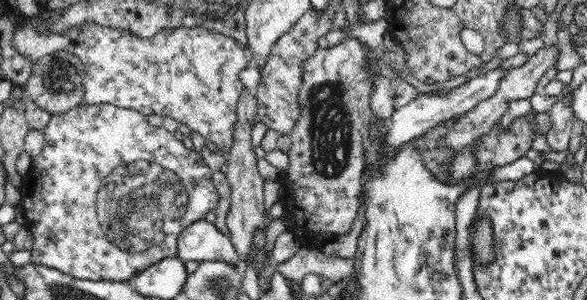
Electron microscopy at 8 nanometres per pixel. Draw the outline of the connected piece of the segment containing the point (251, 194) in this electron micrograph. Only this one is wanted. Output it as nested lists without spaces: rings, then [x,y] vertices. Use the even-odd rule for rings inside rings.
[[[247,88],[241,92],[237,106],[237,115],[238,122],[234,129],[233,143],[231,149],[225,155],[228,162],[226,163],[224,174],[231,186],[230,207],[225,221],[228,227],[229,239],[235,248],[235,252],[237,252],[237,256],[239,256],[239,261],[242,264],[246,263],[246,265],[253,264],[258,277],[259,273],[274,260],[268,255],[268,251],[265,250],[266,245],[261,248],[256,247],[254,237],[258,230],[265,234],[273,217],[269,214],[269,209],[266,209],[264,178],[257,170],[257,158],[253,152],[253,145],[251,145],[251,127],[253,127],[253,121],[258,119],[258,101],[255,96],[249,93]]]

